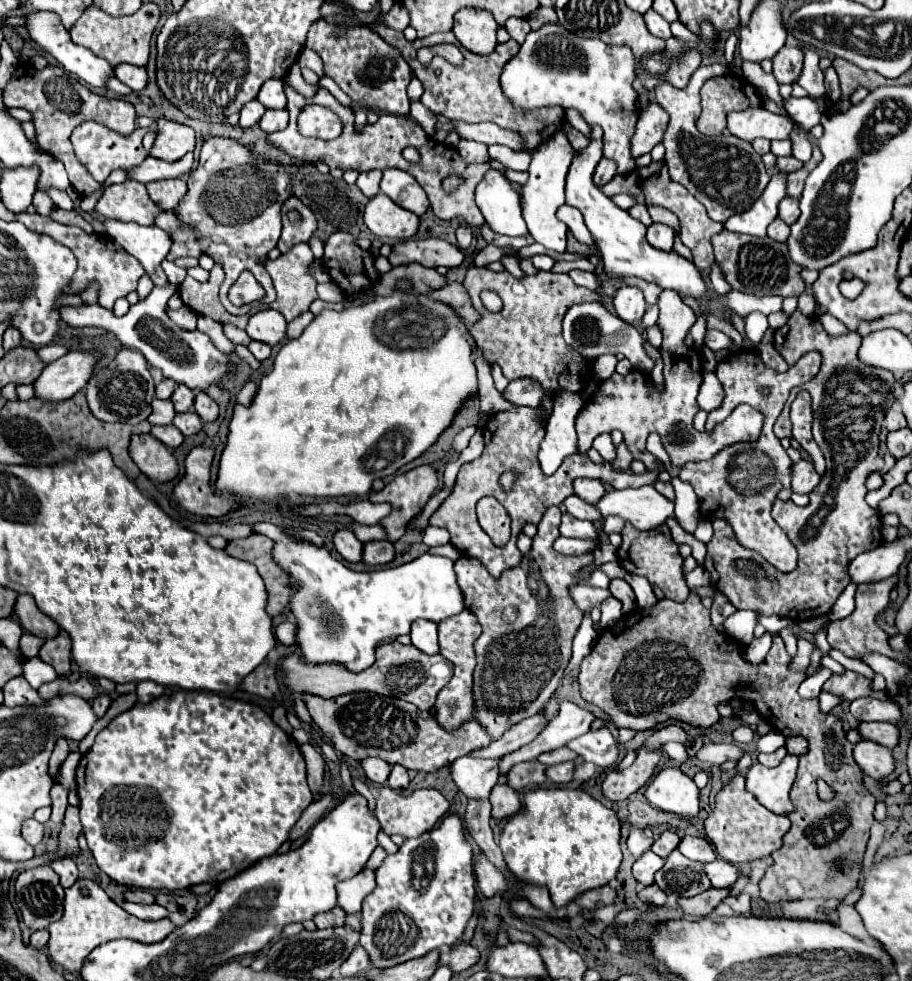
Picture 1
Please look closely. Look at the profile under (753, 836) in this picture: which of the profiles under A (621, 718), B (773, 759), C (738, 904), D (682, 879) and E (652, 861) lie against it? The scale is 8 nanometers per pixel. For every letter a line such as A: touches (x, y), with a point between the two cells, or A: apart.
A: touches (783, 834)
B: apart
C: apart
D: apart
E: apart

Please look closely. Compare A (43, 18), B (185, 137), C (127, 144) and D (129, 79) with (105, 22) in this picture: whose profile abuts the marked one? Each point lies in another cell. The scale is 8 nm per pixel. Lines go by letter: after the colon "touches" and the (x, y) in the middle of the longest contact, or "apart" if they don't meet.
A: touches (90, 50)
B: apart
C: apart
D: touches (130, 64)

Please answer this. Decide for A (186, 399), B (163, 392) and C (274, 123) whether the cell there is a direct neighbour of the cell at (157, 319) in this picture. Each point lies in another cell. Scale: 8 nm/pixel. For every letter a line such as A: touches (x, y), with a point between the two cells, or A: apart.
A: touches (187, 386)
B: touches (172, 378)
C: apart

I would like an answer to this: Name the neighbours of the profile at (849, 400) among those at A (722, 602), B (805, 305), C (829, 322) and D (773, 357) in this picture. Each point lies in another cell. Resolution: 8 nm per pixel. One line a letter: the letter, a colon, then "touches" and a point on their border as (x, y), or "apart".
A: touches (727, 598)
B: touches (805, 314)
C: touches (826, 331)
D: touches (780, 354)

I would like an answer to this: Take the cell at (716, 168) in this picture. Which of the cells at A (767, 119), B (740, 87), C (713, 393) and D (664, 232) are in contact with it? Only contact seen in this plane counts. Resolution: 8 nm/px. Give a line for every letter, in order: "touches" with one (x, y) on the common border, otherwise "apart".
A: touches (739, 138)
B: touches (701, 106)
C: apart
D: apart

